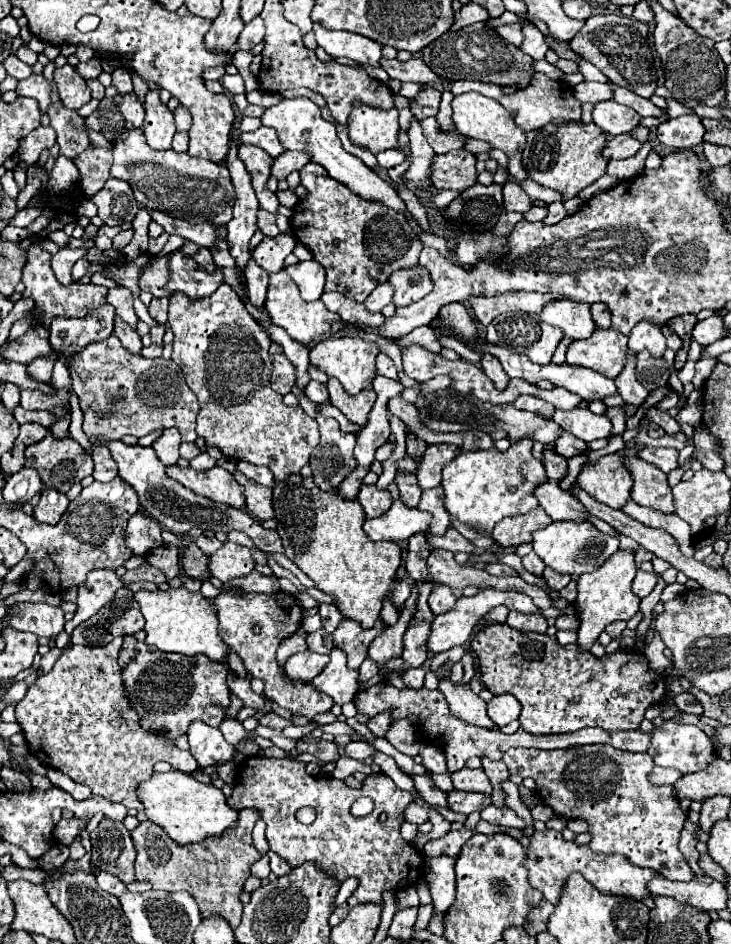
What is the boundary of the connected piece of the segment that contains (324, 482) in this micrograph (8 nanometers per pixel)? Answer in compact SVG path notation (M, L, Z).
M316 410L314 420L320 426L320 444L310 454L310 468L312 468L312 474L314 474L314 482L318 484L320 490L334 490L348 476L348 472L352 472L356 468L354 454L352 454L354 446L356 446L356 436L344 434L338 428L338 422L334 418L324 418L318 410Z

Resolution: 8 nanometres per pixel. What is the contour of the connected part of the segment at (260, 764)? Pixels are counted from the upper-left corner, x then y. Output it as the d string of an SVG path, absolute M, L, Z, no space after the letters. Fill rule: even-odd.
M248 756L236 774L236 784L228 798L230 808L246 808L254 806L262 812L262 820L266 822L266 840L270 850L284 858L290 866L300 866L308 860L316 862L328 874L334 874L340 882L356 876L360 880L356 892L338 908L334 908L330 916L330 926L342 922L348 910L356 904L374 902L382 904L384 890L398 890L402 884L414 884L420 878L424 860L416 848L400 836L400 810L412 802L410 792L400 790L392 778L386 774L370 774L364 780L360 790L352 790L344 784L344 780L336 780L332 776L310 776L306 772L306 764L292 758L268 758L268 756ZM368 796L374 802L372 814L364 818L354 818L350 814L350 806L360 798ZM302 806L312 806L316 810L316 822L304 826L296 820L296 812ZM382 810L388 814L386 822L380 822L378 816Z

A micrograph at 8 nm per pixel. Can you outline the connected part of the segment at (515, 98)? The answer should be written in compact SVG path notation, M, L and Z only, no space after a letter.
M534 74L530 84L524 90L518 90L514 94L504 94L500 86L496 84L482 84L482 82L470 82L470 80L458 80L452 84L450 92L454 96L460 96L464 92L480 92L488 98L494 98L500 102L510 114L514 114L516 124L528 132L528 130L538 130L546 126L548 122L578 122L580 120L580 102L574 98L572 88L564 80L552 80L546 74Z

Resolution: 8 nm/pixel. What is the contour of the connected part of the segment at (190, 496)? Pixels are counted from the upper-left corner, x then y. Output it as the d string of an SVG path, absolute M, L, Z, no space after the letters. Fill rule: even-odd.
M120 440L108 442L108 448L112 452L112 458L118 462L120 478L136 490L142 510L150 518L158 520L164 528L170 528L174 534L188 534L192 528L202 528L202 530L212 530L212 532L240 530L240 532L248 534L254 540L258 550L262 550L266 554L276 554L276 552L282 554L284 552L284 546L282 546L282 540L280 540L278 532L276 530L266 530L246 510L212 502L208 498L198 496L192 490L184 488L180 482L168 478L166 476L166 466L156 458L152 448L144 448L144 446L138 446L138 444L136 446L126 446Z

